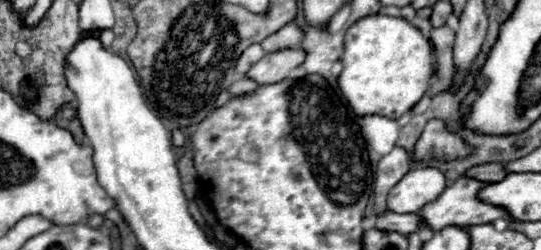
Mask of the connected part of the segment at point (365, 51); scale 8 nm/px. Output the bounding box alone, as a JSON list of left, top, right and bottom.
[339,16,433,118]

